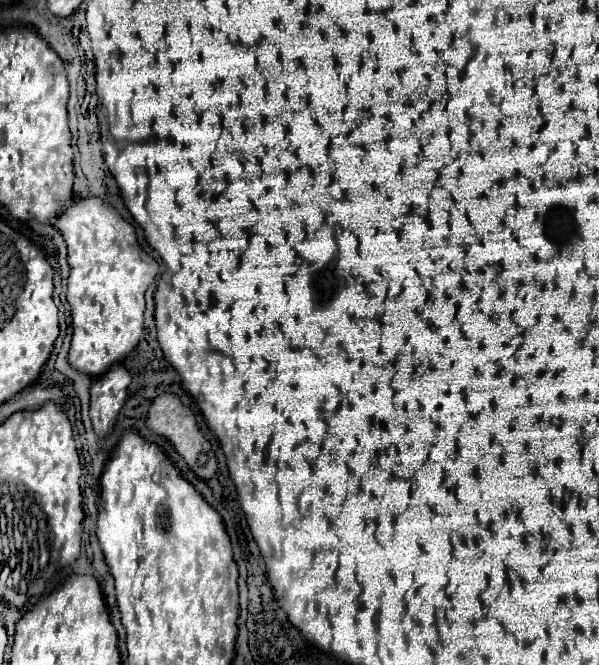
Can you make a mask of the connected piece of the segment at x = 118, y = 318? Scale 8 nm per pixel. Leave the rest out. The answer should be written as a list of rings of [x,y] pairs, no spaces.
[[[86,196],[76,198],[56,220],[54,224],[68,246],[68,264],[70,264],[70,278],[68,278],[68,304],[72,308],[72,346],[68,354],[68,362],[90,376],[102,376],[112,362],[120,362],[140,340],[142,336],[142,322],[144,322],[144,294],[154,276],[158,274],[158,262],[148,256],[136,242],[134,226],[124,220],[114,206],[104,202],[100,196]]]

